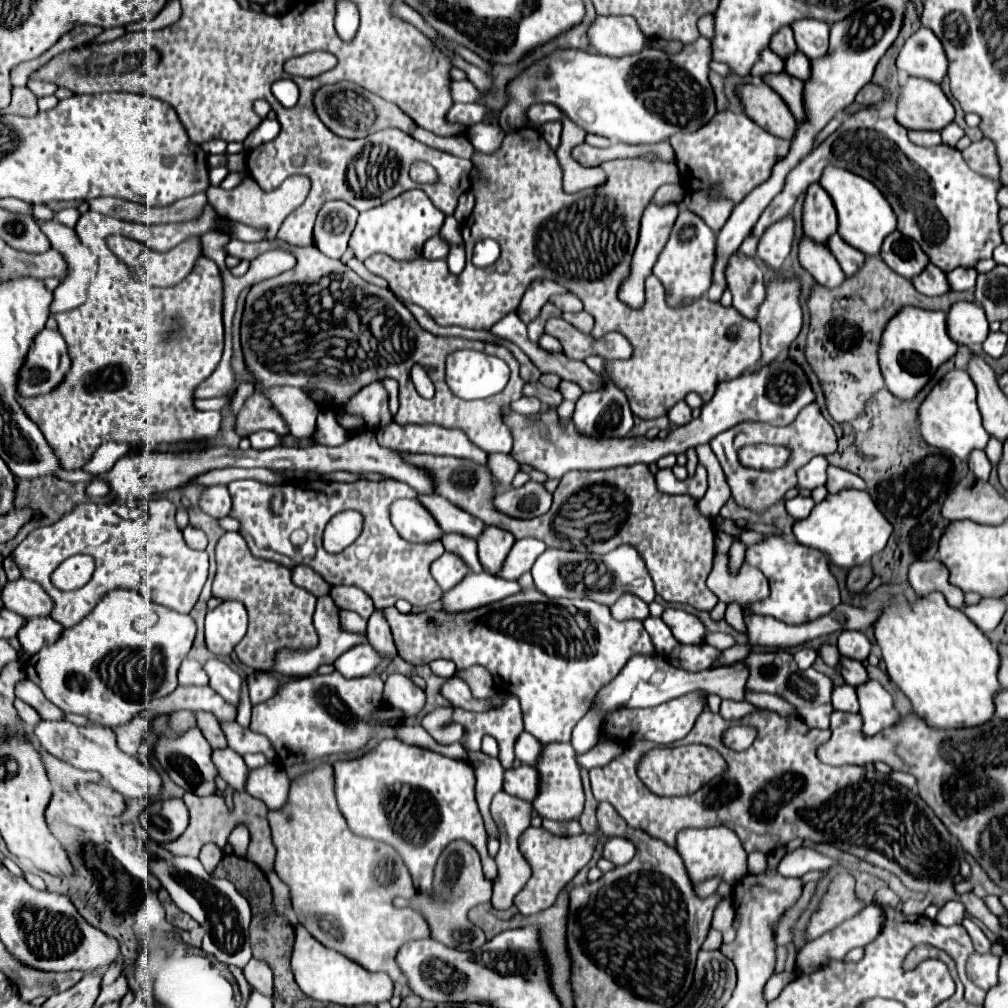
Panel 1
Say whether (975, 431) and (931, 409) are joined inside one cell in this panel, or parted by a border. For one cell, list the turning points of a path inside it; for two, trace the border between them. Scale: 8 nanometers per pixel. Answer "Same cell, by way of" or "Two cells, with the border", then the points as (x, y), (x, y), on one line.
Same cell, by way of (954, 421)

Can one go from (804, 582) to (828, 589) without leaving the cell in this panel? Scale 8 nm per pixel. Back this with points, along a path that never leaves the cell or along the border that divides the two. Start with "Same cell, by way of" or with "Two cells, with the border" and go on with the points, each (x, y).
Same cell, by way of (827, 588)

